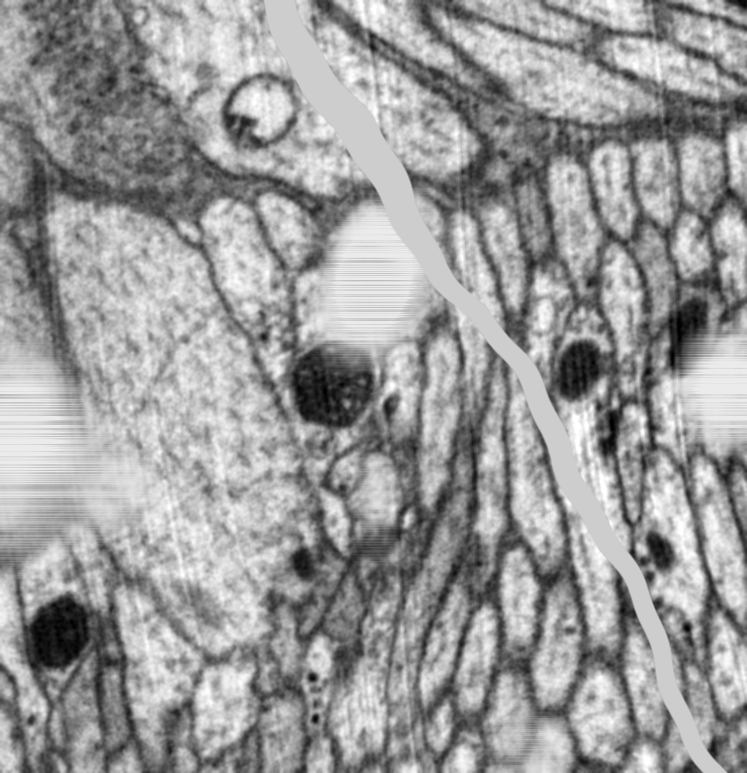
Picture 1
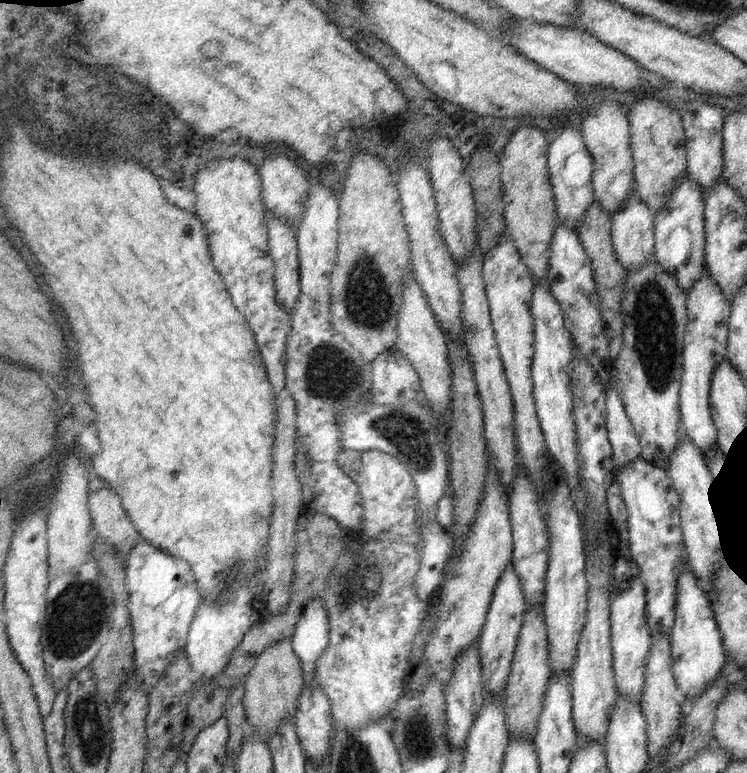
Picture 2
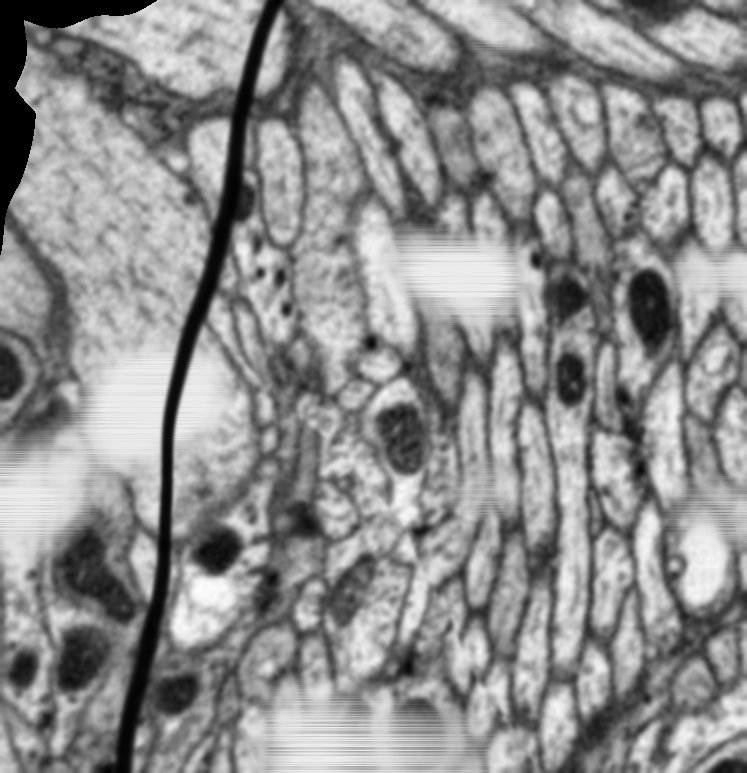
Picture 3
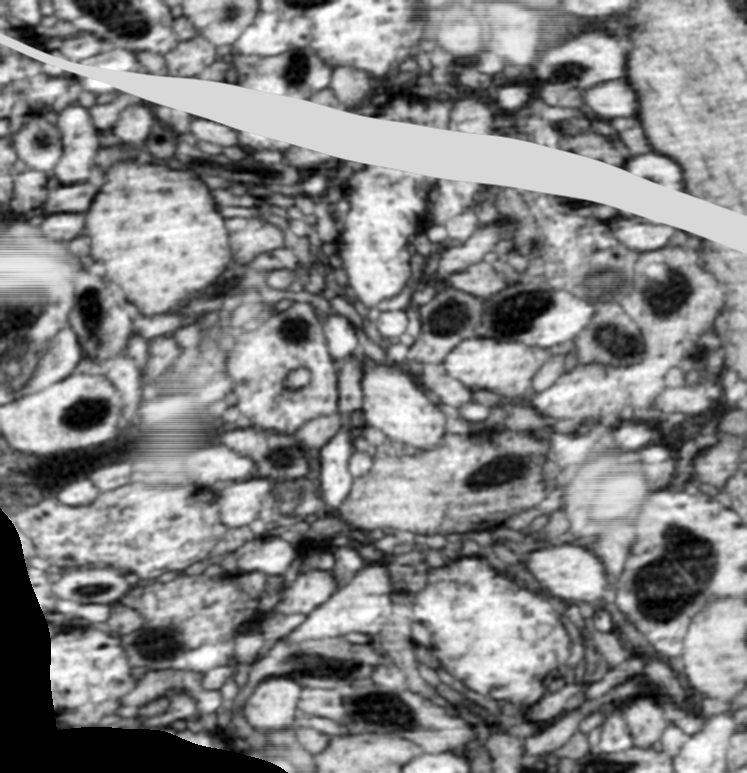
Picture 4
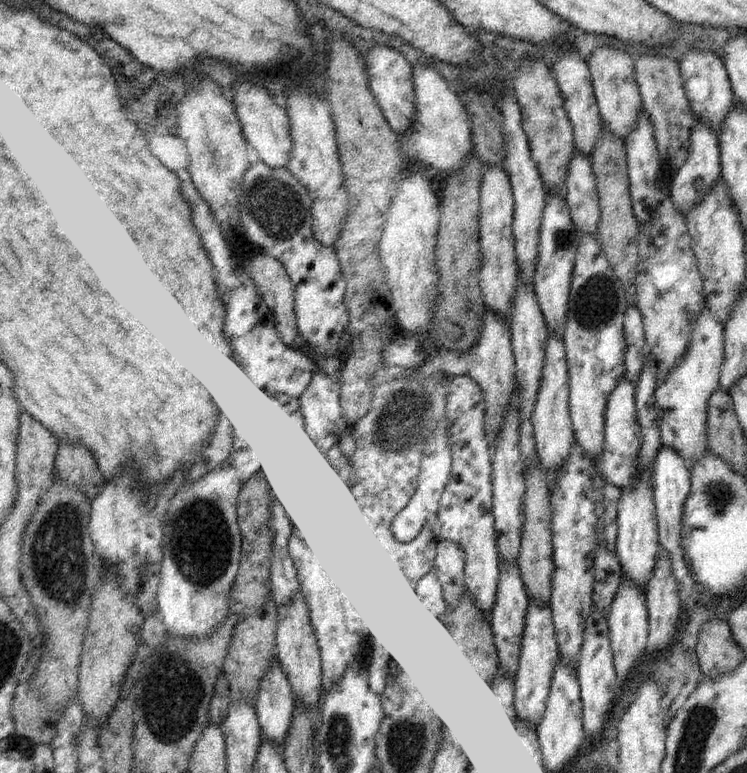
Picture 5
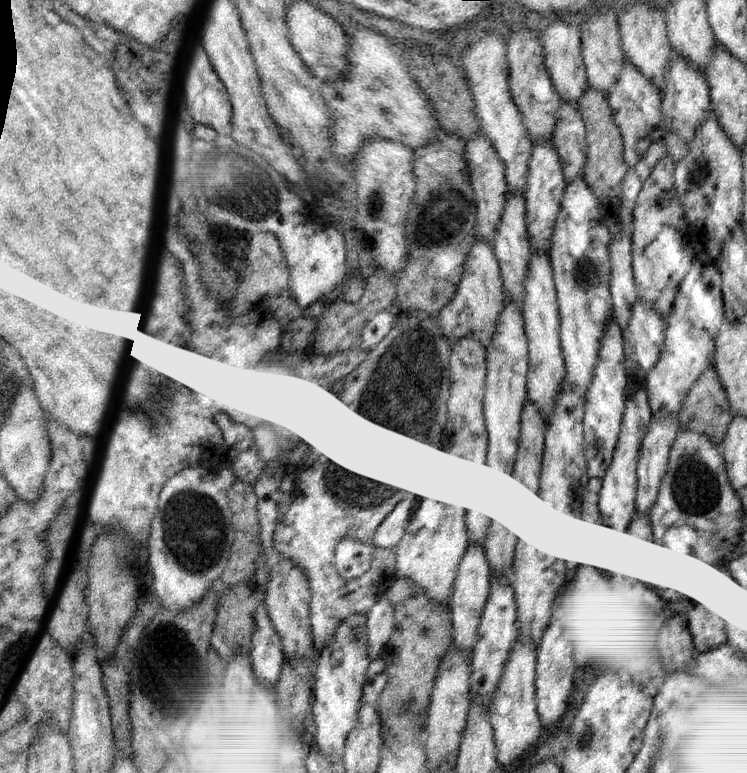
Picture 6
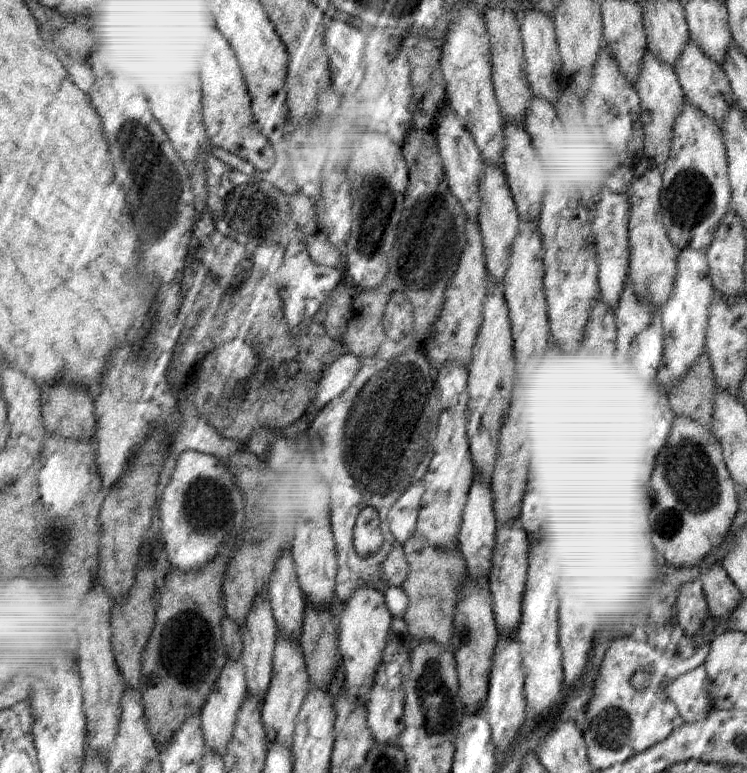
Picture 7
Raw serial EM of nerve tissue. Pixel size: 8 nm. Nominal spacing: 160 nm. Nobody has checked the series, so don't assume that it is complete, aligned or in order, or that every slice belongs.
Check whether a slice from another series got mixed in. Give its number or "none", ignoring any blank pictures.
4

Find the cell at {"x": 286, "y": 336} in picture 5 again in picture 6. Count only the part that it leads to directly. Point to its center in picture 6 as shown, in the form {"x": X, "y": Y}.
{"x": 269, "y": 275}

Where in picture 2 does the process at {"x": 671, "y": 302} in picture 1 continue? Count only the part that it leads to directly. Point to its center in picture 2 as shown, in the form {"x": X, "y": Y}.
{"x": 596, "y": 232}

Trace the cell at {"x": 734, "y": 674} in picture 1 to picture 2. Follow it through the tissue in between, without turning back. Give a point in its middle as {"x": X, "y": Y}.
{"x": 697, "y": 651}

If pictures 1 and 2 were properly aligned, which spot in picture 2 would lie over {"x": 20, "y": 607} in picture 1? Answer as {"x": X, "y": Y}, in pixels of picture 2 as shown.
{"x": 48, "y": 592}

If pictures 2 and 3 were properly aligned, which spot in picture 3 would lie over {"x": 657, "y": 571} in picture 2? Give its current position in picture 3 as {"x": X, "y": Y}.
{"x": 633, "y": 559}

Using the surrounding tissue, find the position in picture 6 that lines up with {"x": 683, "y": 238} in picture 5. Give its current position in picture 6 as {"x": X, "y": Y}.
{"x": 682, "y": 217}

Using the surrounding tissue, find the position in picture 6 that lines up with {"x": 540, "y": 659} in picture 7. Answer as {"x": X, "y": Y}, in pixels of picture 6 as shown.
{"x": 515, "y": 673}

